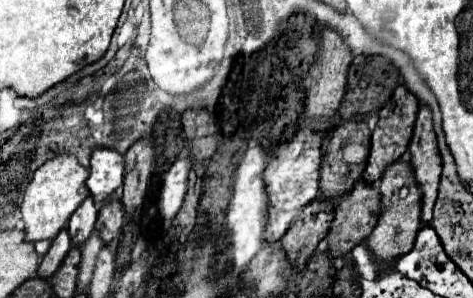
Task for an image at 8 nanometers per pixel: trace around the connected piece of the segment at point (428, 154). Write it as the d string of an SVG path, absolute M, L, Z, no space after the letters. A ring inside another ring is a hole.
M422 105L418 111L408 151L414 177L422 189L422 223L428 223L432 219L432 207L438 195L438 183L442 173L442 159L436 133L432 129L432 111L428 105Z

